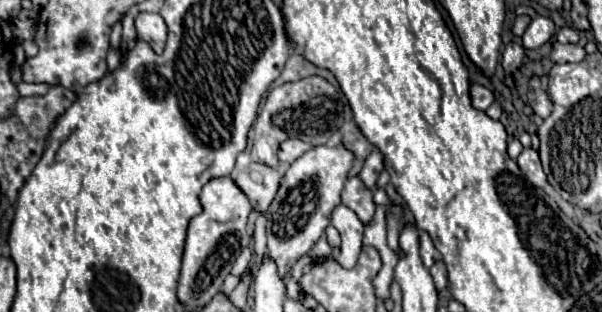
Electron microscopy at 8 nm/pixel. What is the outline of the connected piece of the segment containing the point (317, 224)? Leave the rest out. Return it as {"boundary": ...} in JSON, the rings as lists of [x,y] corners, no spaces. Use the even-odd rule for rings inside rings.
{"boundary":[[[342,143],[328,147],[318,145],[308,153],[290,163],[284,171],[282,185],[268,209],[268,253],[278,265],[278,273],[284,277],[292,265],[312,249],[312,245],[322,237],[324,229],[330,225],[332,211],[340,205],[340,193],[348,171],[354,165],[354,153]]]}

